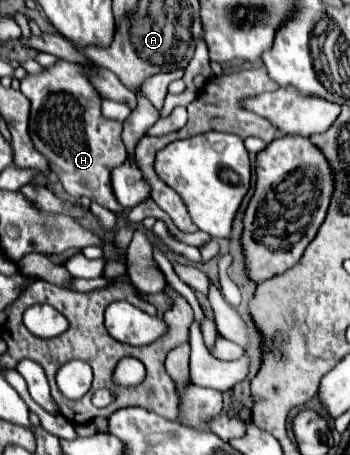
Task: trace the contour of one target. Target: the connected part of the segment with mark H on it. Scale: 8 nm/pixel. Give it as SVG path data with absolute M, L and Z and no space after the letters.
M59 59L37 75L25 75L21 93L31 101L29 133L35 149L43 153L73 197L89 197L113 213L121 213L123 205L111 189L111 169L127 159L127 149L121 141L121 123L103 117L101 95L83 75L77 63Z

